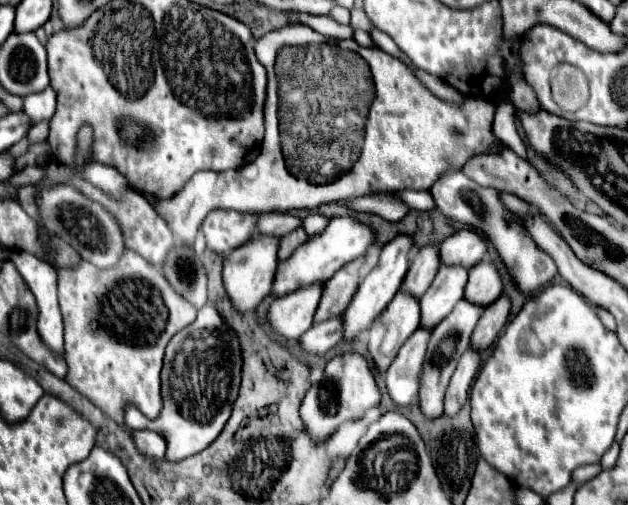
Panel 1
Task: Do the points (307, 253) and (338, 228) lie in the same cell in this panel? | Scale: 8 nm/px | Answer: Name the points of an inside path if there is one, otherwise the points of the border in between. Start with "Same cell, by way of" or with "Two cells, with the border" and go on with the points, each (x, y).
Same cell, by way of (324, 255)

